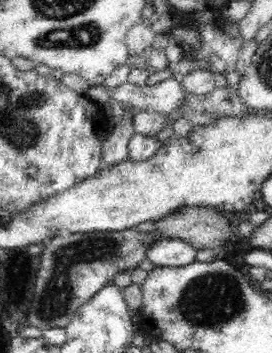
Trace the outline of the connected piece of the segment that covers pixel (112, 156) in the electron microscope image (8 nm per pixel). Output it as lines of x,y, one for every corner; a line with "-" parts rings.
128,106
123,108
122,121
111,127
110,133
103,141
101,167
115,166
128,159
128,142
135,134
132,116
136,110

